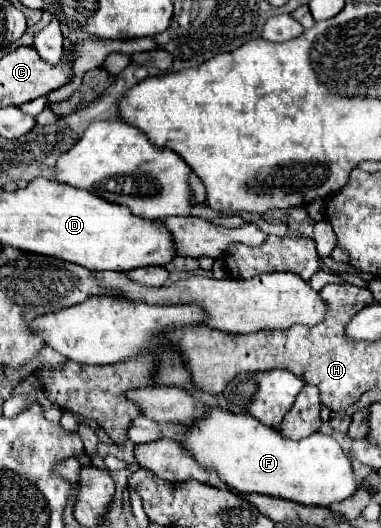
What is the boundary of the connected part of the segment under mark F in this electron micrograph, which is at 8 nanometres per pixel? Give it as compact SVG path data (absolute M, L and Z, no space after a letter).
M209 406L209 418L201 418L197 426L187 426L185 438L181 446L191 454L195 462L199 462L201 468L213 470L219 474L219 478L233 490L243 494L265 494L275 496L283 500L293 500L307 506L329 506L333 502L341 502L355 494L359 484L355 482L351 460L345 456L341 446L333 436L315 432L309 438L303 440L287 440L281 436L279 430L269 428L257 418L249 414L233 414L219 406Z

